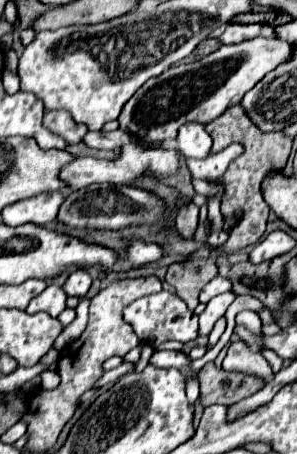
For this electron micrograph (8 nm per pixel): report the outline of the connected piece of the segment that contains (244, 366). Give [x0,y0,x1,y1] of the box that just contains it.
[223,341,273,381]

